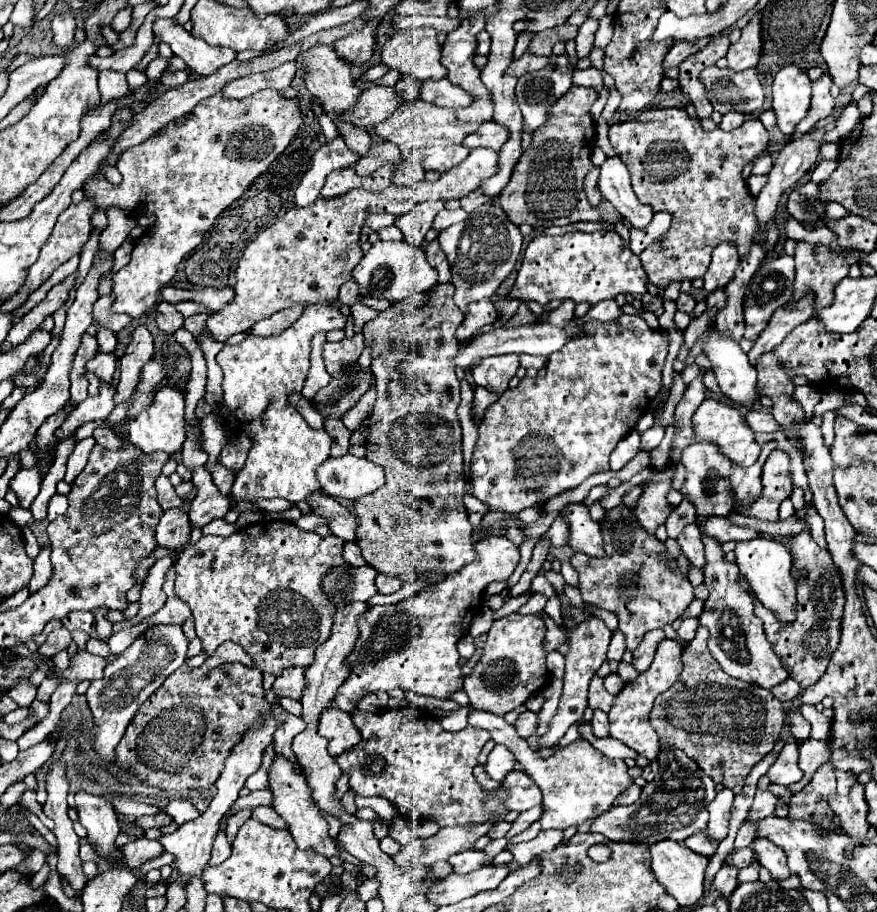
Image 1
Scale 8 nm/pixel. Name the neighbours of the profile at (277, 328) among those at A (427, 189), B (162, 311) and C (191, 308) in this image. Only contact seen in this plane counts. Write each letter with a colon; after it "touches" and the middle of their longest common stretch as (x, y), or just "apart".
A: touches (273, 314)
B: apart
C: apart

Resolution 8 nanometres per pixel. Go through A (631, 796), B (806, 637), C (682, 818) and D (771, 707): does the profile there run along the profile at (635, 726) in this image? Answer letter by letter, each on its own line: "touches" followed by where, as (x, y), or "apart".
A: apart
B: apart
C: touches (659, 754)
D: touches (662, 693)

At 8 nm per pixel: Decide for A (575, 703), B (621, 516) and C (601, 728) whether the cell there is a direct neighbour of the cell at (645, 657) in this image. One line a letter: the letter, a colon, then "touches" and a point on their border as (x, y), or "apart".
A: apart
B: touches (644, 636)
C: apart

